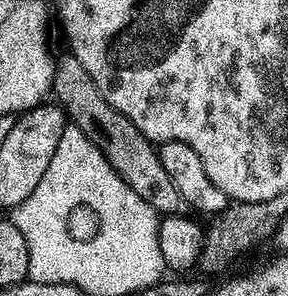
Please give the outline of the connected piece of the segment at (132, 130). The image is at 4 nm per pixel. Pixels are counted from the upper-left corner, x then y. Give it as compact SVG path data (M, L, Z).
M65 52L62 58L60 55L56 59L51 94L55 99L56 105L65 111L66 119L72 125L81 129L83 136L87 136L95 143L103 152L105 159L121 174L121 179L133 189L135 196L150 202L158 215L168 216L186 213L187 207L183 196L179 196L179 188L175 188L175 183L171 181L171 176L167 176L167 172L163 169L163 164L159 164L159 156L154 143L150 142L147 136L143 136L143 132L139 132L139 128L135 128L135 124L131 124L131 120L127 120L127 116L123 116L118 110L111 108L111 104L107 104L105 97L95 88L91 76L87 76L87 68L83 68L83 64L79 64L79 60L73 57L72 53Z

